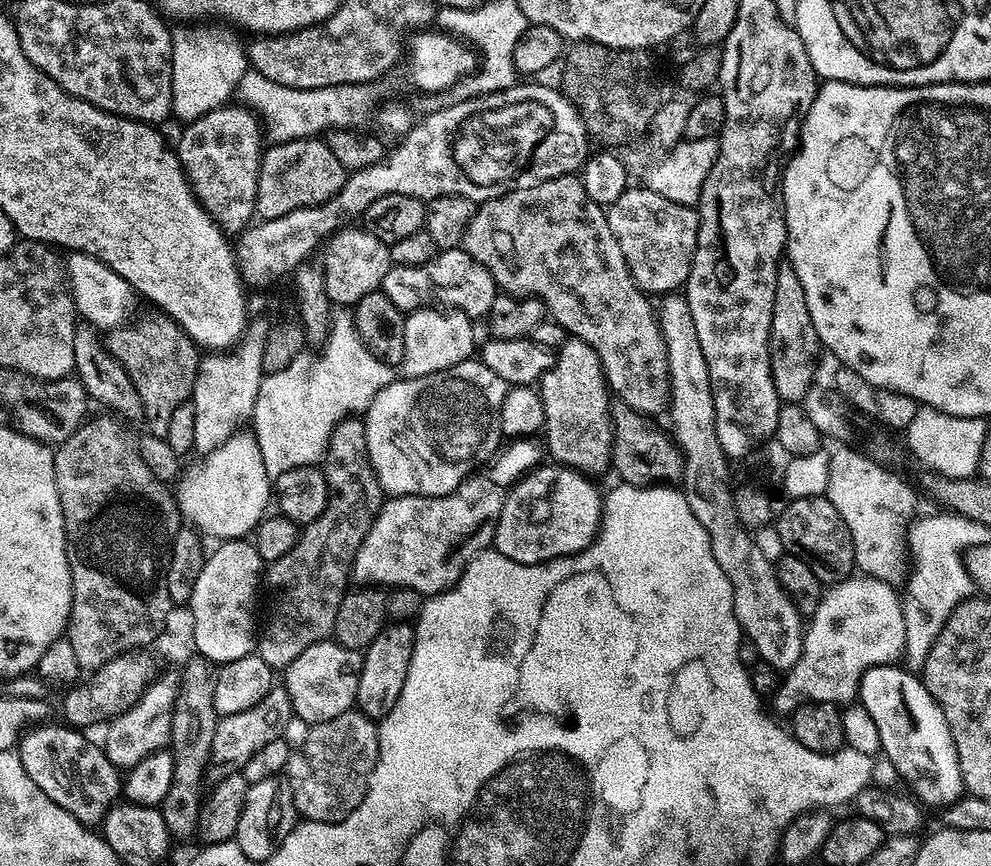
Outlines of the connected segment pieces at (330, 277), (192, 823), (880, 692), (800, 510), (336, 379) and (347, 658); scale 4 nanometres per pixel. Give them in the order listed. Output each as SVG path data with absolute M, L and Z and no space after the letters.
M344 226L332 233L323 245L323 251L324 289L329 301L336 306L354 306L366 298L366 294L377 291L383 285L389 268L393 267L388 245L360 226Z
M193 658L183 665L182 671L178 676L176 704L172 707L170 751L173 758L173 778L170 790L158 805L168 827L169 837L172 838L197 835L200 801L206 792L204 775L209 775L210 772L212 743L218 719L214 710L214 672L209 661Z
M883 664L866 670L866 674L860 679L858 703L874 720L880 739L879 751L883 755L888 755L893 770L916 790L914 794L921 805L933 804L936 810L940 810L955 800L959 800L966 792L954 738L950 734L950 726L946 726L946 718L936 704L936 699L926 690L923 679L919 675L913 674L907 667L900 667Z
M827 495L800 497L789 499L784 509L779 509L774 520L774 529L780 535L783 551L789 556L802 558L810 570L825 586L839 584L853 575L856 568L854 546L850 538L850 530L846 522L842 522L842 514L834 510Z
M333 311L331 320L324 349L317 356L311 350L300 352L284 370L265 375L260 381L250 432L256 437L270 478L286 474L286 470L298 466L319 465L328 449L334 426L347 416L367 410L374 398L394 379L393 365L374 358L362 342L351 311Z
M335 639L323 640L321 644L302 650L283 673L282 687L290 694L292 711L306 723L321 724L338 714L353 711L358 694L358 682L364 661L355 648L344 648Z

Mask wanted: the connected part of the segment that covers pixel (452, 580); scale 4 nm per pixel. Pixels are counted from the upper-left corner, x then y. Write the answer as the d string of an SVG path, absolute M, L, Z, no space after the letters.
M521 438L505 443L487 464L445 496L393 496L385 499L354 558L351 579L360 586L392 584L388 586L393 589L409 588L421 594L448 591L460 581L469 562L493 543L496 523L512 485L541 463L540 448L534 441L532 438Z

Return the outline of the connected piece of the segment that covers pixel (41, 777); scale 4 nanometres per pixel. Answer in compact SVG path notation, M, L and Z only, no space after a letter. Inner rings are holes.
M58 722L52 723L41 723L28 730L33 732L25 731L19 737L21 740L18 755L22 766L34 786L38 786L38 790L42 790L46 798L62 806L62 810L78 818L85 826L99 825L103 821L104 813L121 795L121 773L110 762L110 758L106 758L103 747L97 741L95 744L94 741L87 740L83 731Z

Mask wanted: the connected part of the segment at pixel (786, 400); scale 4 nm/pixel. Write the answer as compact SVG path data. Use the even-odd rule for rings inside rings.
M782 262L778 266L778 278L774 286L774 314L772 315L772 338L768 341L770 366L774 378L774 390L784 404L800 404L817 383L816 359L822 353L818 330L810 322L810 310L806 307L806 290L794 274L794 266Z

